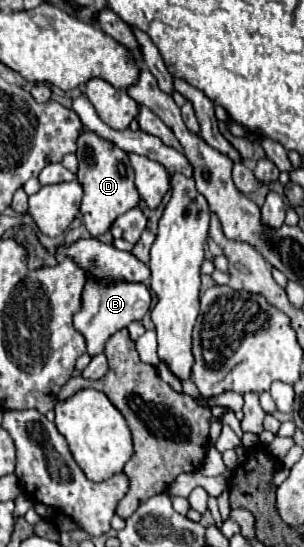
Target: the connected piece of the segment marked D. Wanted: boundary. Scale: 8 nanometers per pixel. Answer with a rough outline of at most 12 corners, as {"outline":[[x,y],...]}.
{"outline":[[78,138],[82,220],[92,238],[140,202],[128,154]]}

